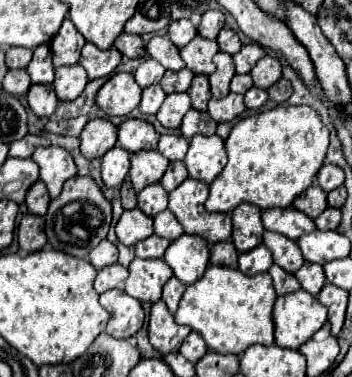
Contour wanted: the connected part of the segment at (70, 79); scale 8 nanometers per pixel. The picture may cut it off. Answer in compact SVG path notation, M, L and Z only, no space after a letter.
M80 64L56 68L54 90L58 100L76 100L82 94L86 82L88 78L84 76L84 68L80 68Z

